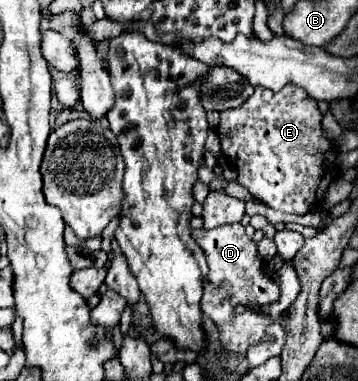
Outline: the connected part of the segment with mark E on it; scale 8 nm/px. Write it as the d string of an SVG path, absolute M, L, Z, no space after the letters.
M286 84L280 92L268 92L268 88L256 86L254 94L242 106L220 112L216 134L220 136L222 154L238 172L238 184L242 184L254 198L268 204L270 208L302 216L312 206L322 202L328 184L338 176L340 170L334 146L326 140L320 122L322 112L318 110L316 100L312 100L304 88Z

